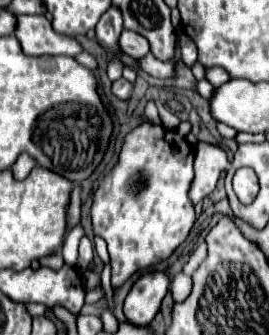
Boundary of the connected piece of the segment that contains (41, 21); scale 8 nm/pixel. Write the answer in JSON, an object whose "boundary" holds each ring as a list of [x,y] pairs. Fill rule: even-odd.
{"boundary":[[[17,16],[17,40],[29,56],[77,56],[83,46],[65,34],[57,34],[45,16]]]}

